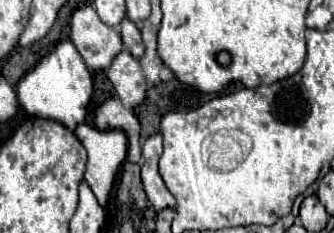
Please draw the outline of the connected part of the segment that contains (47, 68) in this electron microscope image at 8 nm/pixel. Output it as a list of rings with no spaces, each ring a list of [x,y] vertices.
[[[64,40],[54,48],[52,54],[44,56],[30,72],[24,74],[24,78],[16,86],[16,92],[18,102],[30,116],[50,118],[74,130],[84,122],[86,106],[92,96],[92,76],[74,44],[70,40]]]

